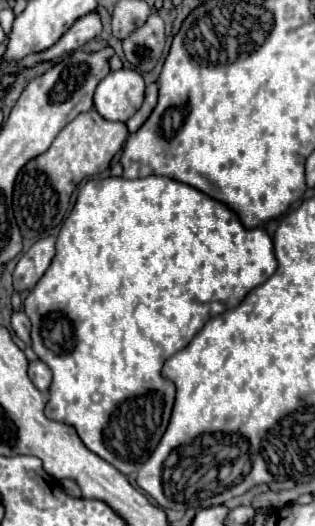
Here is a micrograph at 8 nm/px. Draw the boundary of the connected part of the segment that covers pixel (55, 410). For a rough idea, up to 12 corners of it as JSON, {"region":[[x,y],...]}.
{"region":[[88,180],[24,300],[46,416],[122,474],[162,364],[276,270],[222,202]]}

